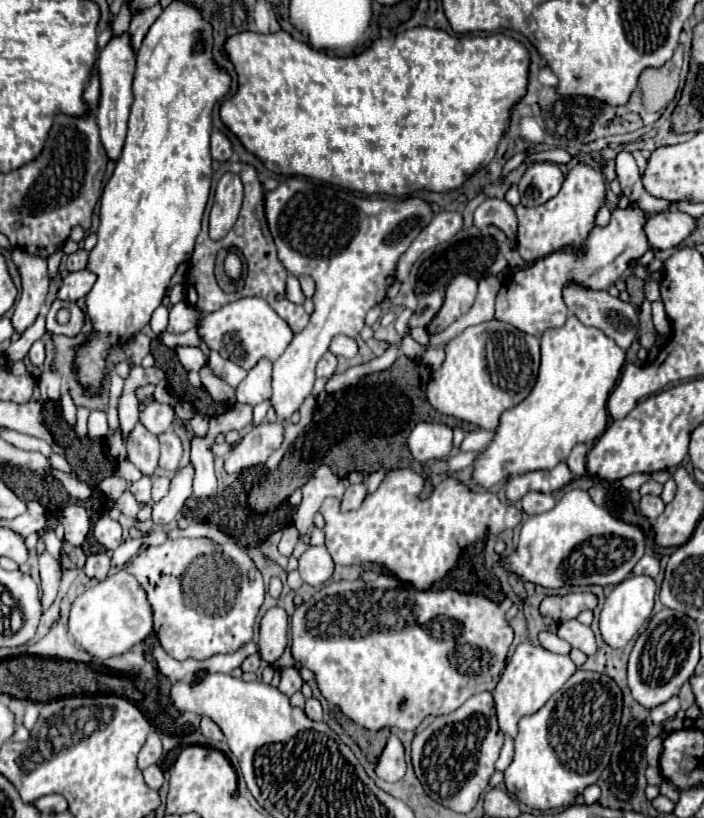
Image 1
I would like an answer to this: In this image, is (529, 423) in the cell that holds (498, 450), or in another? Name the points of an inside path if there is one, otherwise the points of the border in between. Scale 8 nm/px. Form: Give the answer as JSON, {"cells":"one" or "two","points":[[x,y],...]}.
{"cells":"one","points":[[514,444]]}

